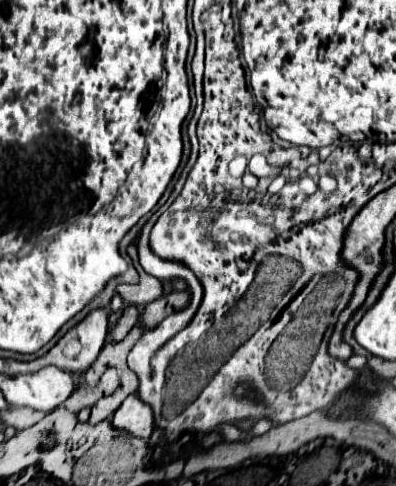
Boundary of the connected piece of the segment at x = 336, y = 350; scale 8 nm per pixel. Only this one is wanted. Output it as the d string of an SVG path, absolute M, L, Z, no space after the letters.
M341 338L329 340L327 350L329 350L329 356L333 356L333 358L337 358L337 360L347 360L347 358L353 354L353 352L351 352L351 346L345 344Z

